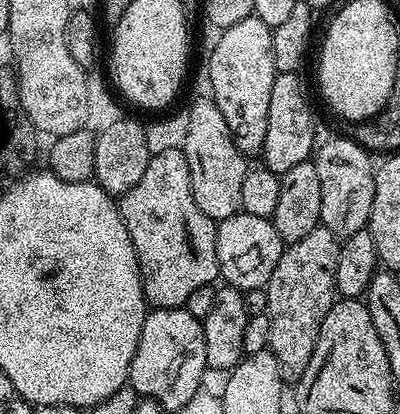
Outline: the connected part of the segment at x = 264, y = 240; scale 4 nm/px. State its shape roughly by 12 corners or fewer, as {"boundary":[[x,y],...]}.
{"boundary":[[268,218],[217,222],[219,274],[244,292],[268,286],[282,249]]}

